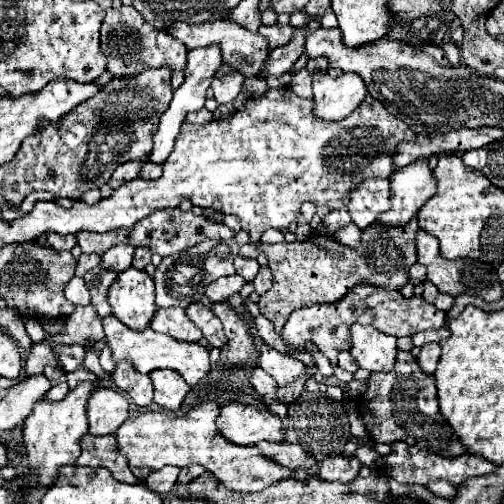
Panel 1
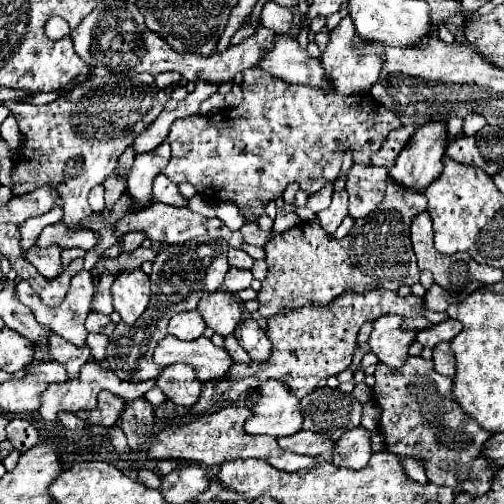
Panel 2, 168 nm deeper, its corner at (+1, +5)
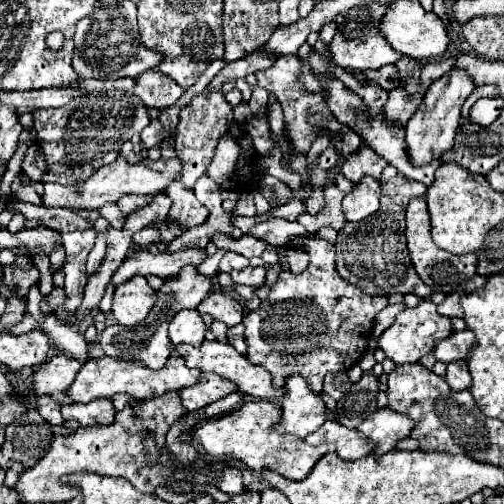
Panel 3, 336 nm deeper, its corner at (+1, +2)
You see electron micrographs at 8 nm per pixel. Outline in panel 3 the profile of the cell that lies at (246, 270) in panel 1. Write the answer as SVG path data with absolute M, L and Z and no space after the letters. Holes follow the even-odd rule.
M226 252L220 260L220 272L230 272L230 270L244 270L248 266L248 258L234 254L234 252Z

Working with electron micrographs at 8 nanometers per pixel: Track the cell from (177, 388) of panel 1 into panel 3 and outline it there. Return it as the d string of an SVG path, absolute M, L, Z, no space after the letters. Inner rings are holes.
M202 374L200 380L194 386L188 386L184 390L180 390L180 400L182 406L188 412L200 410L220 398L224 398L226 394L236 392L236 386L232 382L226 382L224 378L218 378L218 374Z

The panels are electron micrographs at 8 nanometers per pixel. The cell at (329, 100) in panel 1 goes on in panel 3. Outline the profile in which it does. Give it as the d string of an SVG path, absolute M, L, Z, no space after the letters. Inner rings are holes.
M372 2L366 6L358 6L358 10L350 10L350 14L344 16L344 22L338 26L334 40L330 42L328 50L332 54L332 62L340 68L352 70L352 72L366 72L376 70L388 64L396 64L402 54L396 52L382 34L378 34L378 18L382 18L382 10L386 10L388 4L384 2Z

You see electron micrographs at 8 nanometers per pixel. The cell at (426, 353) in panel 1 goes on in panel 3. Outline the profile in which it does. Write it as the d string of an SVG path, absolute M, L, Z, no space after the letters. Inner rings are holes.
M448 362L446 364L446 382L452 390L466 390L470 388L470 374L468 374L468 366L466 362Z

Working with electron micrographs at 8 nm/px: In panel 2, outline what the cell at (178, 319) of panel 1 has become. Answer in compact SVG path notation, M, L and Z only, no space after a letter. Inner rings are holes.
M198 311L176 313L168 323L168 333L182 341L198 339L204 333L204 329L206 329L206 323L200 319Z

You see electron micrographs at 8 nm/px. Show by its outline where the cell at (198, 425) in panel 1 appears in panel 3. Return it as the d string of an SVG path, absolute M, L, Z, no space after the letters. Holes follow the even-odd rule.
M244 402L240 408L216 418L214 422L204 422L202 426L194 428L190 434L192 444L200 444L200 448L214 460L238 460L252 470L272 470L288 480L302 480L306 478L308 470L322 458L326 452L336 451L335 444L320 444L310 446L300 438L290 438L284 434L274 434L270 426L278 422L280 404L272 402Z

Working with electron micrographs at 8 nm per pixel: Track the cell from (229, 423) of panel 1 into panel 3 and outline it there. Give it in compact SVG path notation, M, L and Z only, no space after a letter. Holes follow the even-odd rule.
M298 374L286 378L286 394L282 396L280 422L272 426L278 434L294 434L306 438L326 422L326 406L318 394L308 390L304 378Z

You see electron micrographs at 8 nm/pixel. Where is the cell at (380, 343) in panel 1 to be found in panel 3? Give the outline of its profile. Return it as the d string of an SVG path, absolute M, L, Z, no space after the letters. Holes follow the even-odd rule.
M422 300L422 304L418 304L416 308L406 308L404 312L400 312L400 316L396 316L394 324L382 332L382 336L378 338L378 346L380 350L394 362L394 364L414 364L418 362L424 354L434 350L434 340L438 338L446 338L452 332L450 326L450 318L440 316L436 312L436 304L430 300Z

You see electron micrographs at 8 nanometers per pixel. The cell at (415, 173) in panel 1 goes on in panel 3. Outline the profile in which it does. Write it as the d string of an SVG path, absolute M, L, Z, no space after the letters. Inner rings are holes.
M450 70L430 84L422 104L406 124L406 152L412 166L428 166L434 160L440 160L442 154L446 154L454 146L460 106L472 94L472 90L474 84L470 82L470 78L466 78L466 74L458 74L458 70Z

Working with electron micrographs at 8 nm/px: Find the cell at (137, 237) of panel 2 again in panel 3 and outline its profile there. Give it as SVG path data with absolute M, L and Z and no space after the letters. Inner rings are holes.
M146 226L138 234L134 234L134 244L136 246L148 246L148 244L154 244L158 240L160 240L158 230L154 230L154 226Z

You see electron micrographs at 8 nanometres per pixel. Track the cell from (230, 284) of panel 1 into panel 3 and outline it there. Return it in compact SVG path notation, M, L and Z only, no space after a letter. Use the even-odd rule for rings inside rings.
M248 266L248 268L244 268L244 270L232 270L230 276L232 276L232 280L234 280L236 284L246 284L246 286L256 286L256 288L260 288L260 286L264 284L266 270L264 270L264 266L258 266L258 268Z

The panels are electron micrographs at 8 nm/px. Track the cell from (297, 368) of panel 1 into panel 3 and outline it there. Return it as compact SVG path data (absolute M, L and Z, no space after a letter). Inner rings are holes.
M240 323L237 326L231 327L227 331L228 342L240 352L240 354L246 354L248 352L248 344L246 344L246 338L244 338L244 325Z

